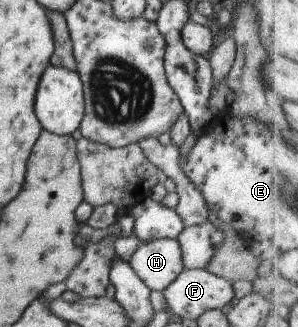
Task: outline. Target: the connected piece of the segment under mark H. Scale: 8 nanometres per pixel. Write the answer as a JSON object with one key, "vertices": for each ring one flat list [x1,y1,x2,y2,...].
{"vertices":[[170,238,140,243,128,262,149,290,164,290,183,269,180,246]]}

